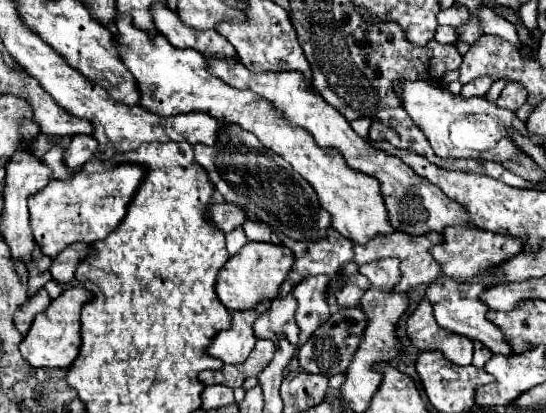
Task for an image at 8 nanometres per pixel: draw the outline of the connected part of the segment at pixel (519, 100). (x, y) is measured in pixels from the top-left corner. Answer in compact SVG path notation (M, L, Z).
M509 82L503 88L503 92L501 92L501 96L499 96L499 100L495 104L515 112L519 106L523 106L527 102L527 94L529 92L527 92L527 88L521 82Z

